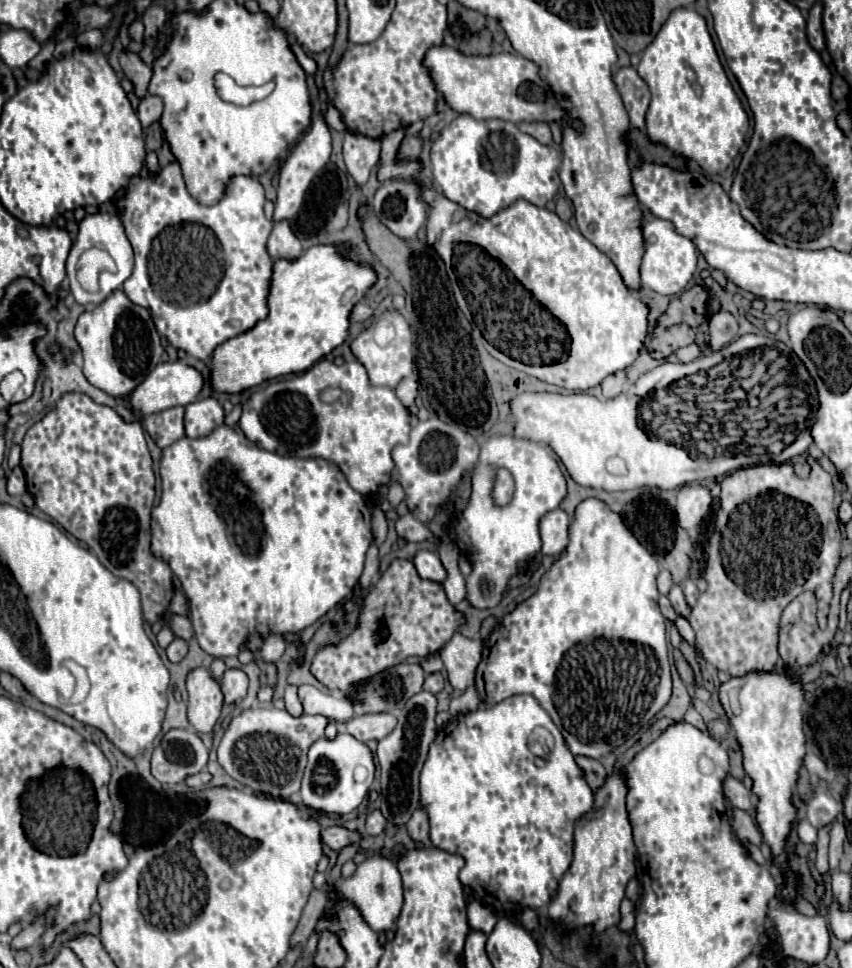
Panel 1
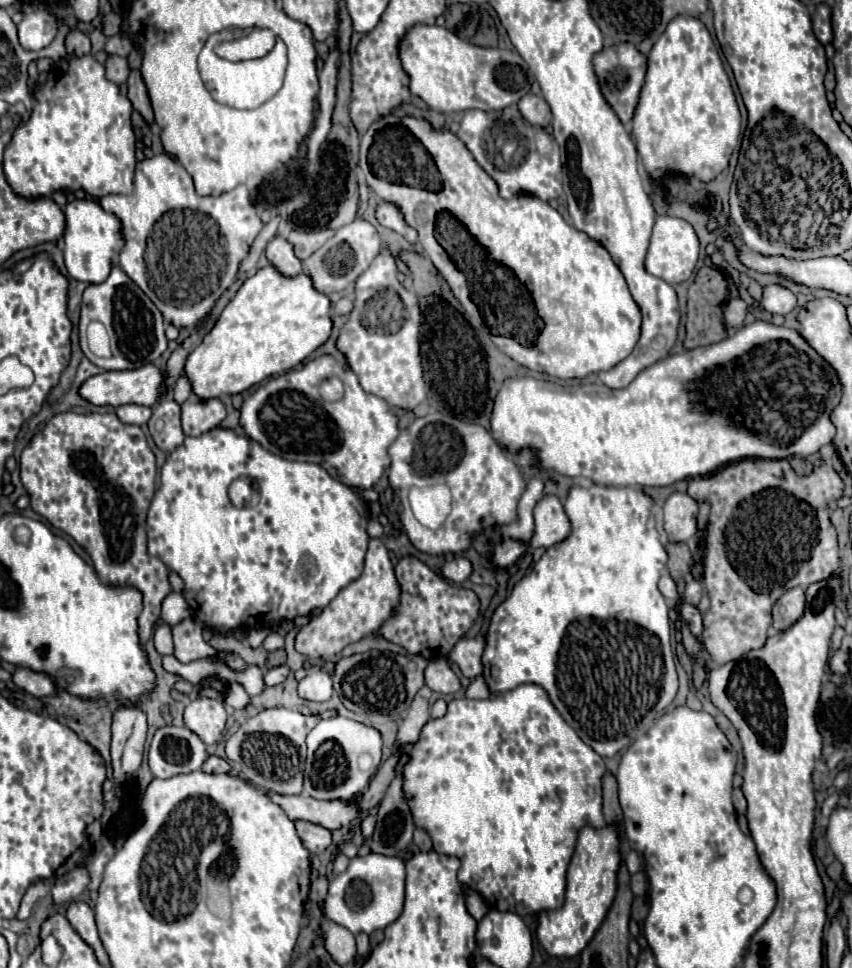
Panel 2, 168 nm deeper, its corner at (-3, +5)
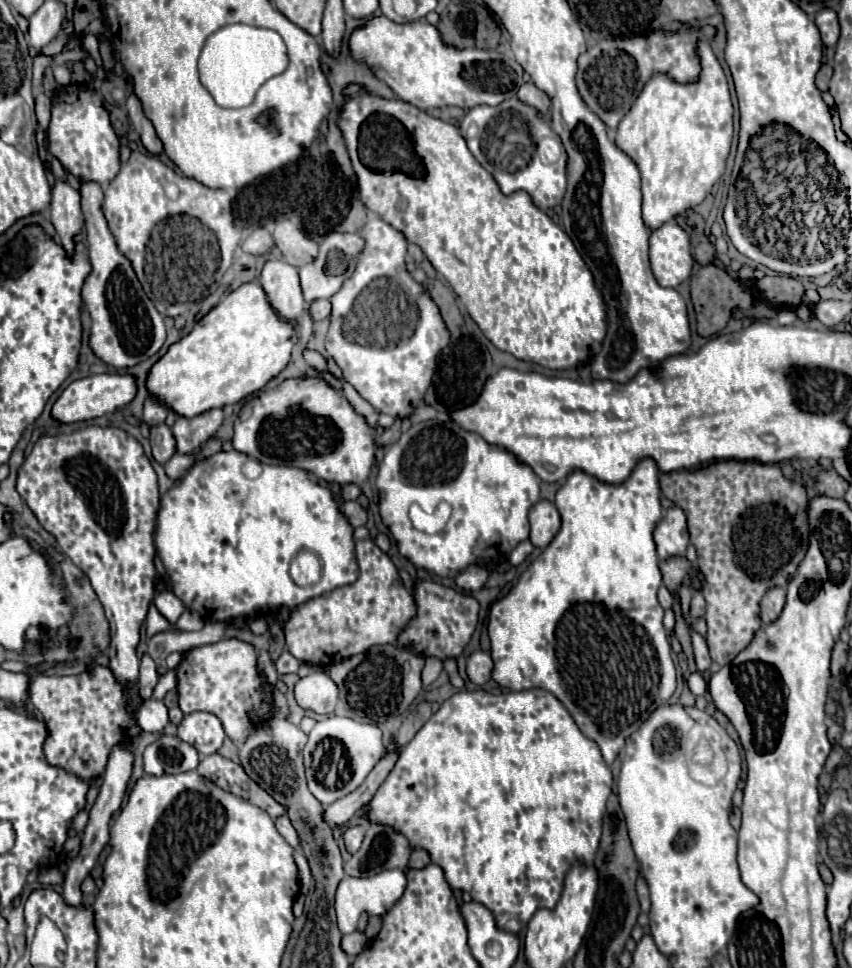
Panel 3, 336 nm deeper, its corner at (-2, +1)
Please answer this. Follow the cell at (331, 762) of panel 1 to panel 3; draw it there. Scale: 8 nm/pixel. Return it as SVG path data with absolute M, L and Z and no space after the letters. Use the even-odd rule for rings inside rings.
M328 716L312 728L312 732L308 734L308 744L304 746L308 788L322 806L328 806L334 800L354 792L370 774L370 770L380 762L382 756L384 756L384 744L378 726L360 724L352 718Z

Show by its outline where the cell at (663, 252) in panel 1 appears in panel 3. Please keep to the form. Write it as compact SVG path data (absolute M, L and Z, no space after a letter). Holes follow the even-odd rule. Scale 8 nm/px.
M666 222L650 232L650 266L658 284L676 288L692 272L690 236L676 224Z

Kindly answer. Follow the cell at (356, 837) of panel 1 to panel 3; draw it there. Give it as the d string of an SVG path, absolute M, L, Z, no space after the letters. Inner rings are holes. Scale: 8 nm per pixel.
M280 816L280 818L276 818L276 828L278 828L278 832L284 836L284 840L286 840L292 848L300 850L298 832L296 832L296 828L292 826L292 822L290 822L290 818L288 818L288 816Z

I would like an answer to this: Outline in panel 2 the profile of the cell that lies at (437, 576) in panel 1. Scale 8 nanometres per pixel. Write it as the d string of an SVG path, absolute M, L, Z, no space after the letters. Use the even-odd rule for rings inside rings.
M457 556L457 558L453 558L453 560L447 560L441 570L443 570L443 576L445 576L447 580L461 584L461 582L465 582L465 580L471 576L473 564L471 564L465 556Z

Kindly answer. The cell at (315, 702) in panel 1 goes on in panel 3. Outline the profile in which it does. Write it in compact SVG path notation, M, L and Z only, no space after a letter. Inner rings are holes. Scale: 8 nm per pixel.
M312 672L296 682L296 702L316 714L332 714L338 700L338 686L326 672Z

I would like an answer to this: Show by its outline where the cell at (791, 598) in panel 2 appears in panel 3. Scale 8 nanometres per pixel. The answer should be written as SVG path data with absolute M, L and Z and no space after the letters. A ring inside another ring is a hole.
M772 588L770 592L766 592L766 596L762 598L762 610L760 610L760 618L762 618L762 626L772 624L784 610L786 606L786 590L784 588Z

